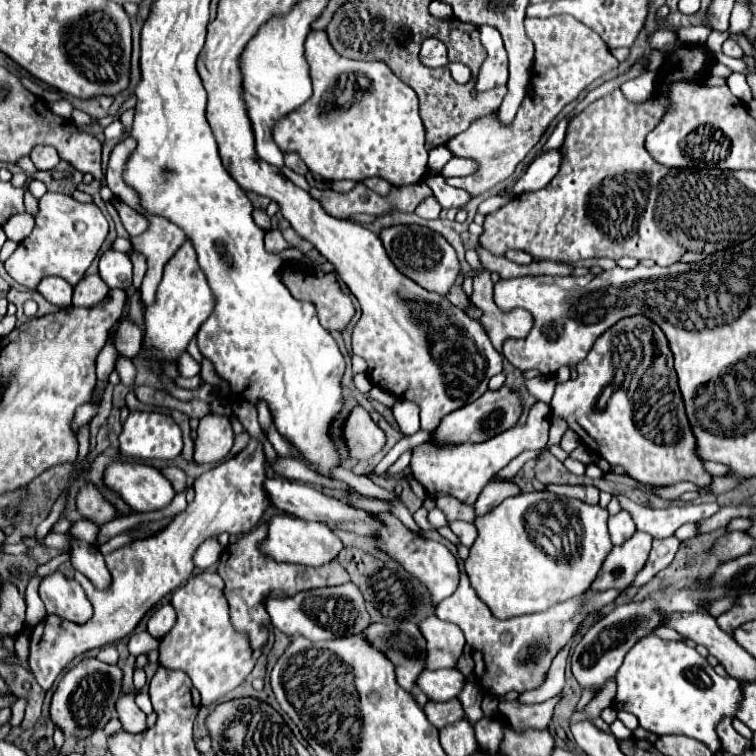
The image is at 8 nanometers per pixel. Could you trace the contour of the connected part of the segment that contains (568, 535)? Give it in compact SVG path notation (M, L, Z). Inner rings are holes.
M550 491L520 493L516 497L508 497L496 509L492 509L492 513L486 513L474 521L478 529L478 539L470 549L470 557L464 561L464 571L468 573L478 597L486 601L486 605L498 619L544 611L552 605L576 597L576 593L582 593L592 585L604 559L612 551L606 521L608 511L600 505L588 505L570 497L558 497ZM542 535L554 545L556 557L548 555L540 545L538 539Z

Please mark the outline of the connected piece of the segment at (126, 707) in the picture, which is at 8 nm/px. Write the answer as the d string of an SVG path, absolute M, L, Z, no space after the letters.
M134 693L120 695L116 701L116 717L122 723L122 729L128 733L140 733L146 729L146 715L136 707Z

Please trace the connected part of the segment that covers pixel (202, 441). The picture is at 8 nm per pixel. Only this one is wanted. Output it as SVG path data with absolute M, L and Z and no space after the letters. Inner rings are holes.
M206 415L200 419L198 437L194 439L194 461L196 463L218 463L222 461L234 443L234 433L228 417Z

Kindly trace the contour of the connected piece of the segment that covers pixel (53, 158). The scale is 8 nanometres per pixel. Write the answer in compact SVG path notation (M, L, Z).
M36 145L30 153L30 159L36 165L36 169L40 169L40 171L52 171L60 161L56 149L48 147L48 145Z

